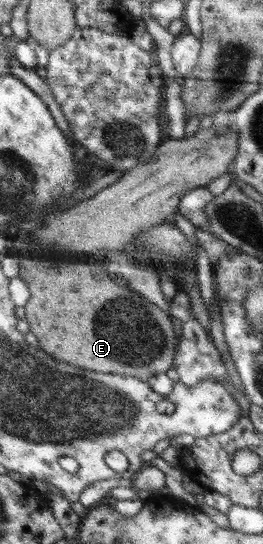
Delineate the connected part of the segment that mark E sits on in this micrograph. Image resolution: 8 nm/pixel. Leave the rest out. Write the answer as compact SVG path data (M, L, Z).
M24 262L19 264L19 277L29 286L30 302L25 306L25 317L30 322L30 332L38 338L38 346L54 356L56 360L82 366L88 370L98 370L104 374L122 374L148 381L156 374L167 374L173 366L177 340L172 319L152 302L141 297L136 291L118 286L102 270L92 264L61 264L52 268L48 262Z

